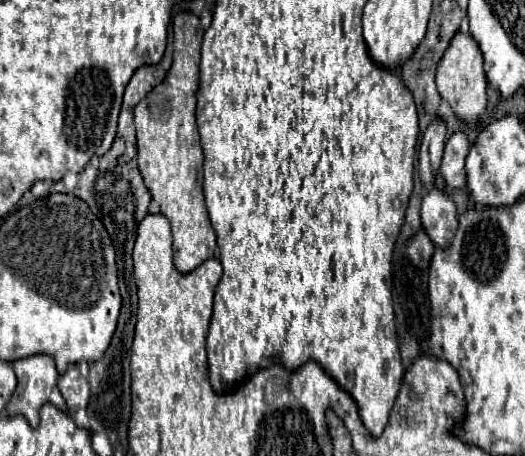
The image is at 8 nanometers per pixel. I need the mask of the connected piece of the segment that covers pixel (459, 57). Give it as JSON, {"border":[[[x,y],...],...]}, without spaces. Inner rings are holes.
{"border":[[[457,30],[451,38],[445,54],[437,62],[435,72],[435,84],[439,94],[451,104],[455,114],[465,122],[477,122],[485,114],[485,102],[487,102],[487,78],[483,70],[483,54],[475,38],[463,30]]]}

